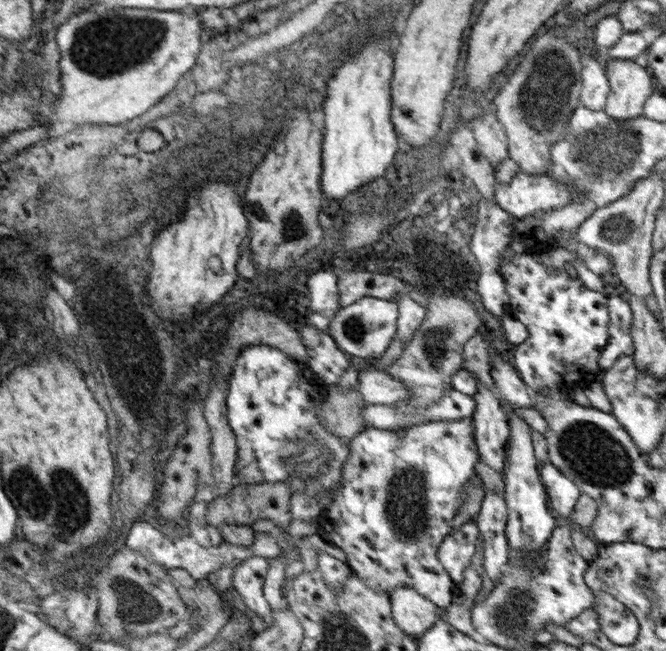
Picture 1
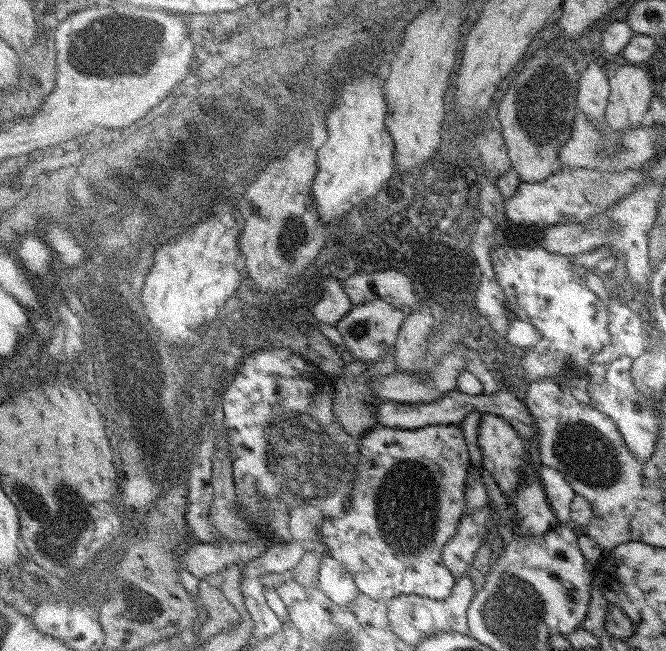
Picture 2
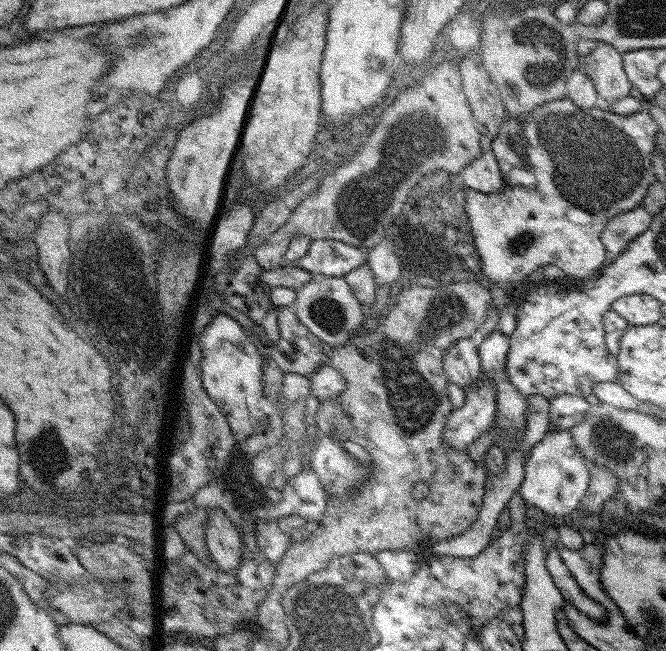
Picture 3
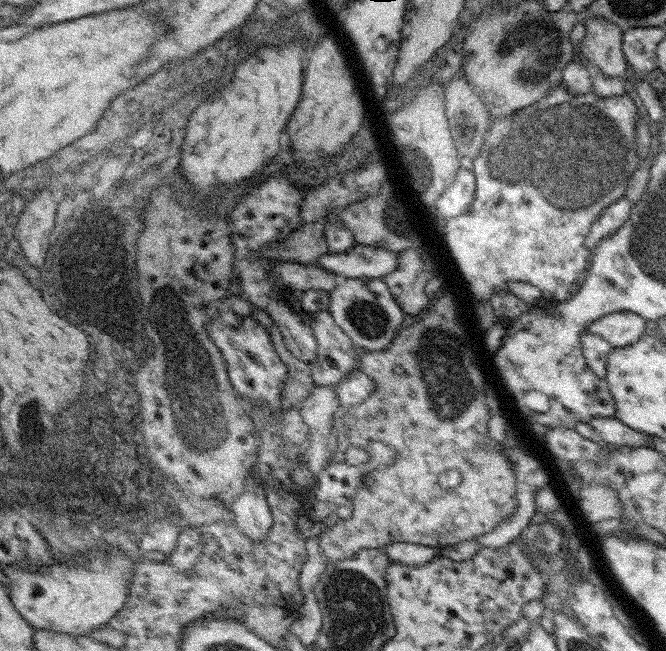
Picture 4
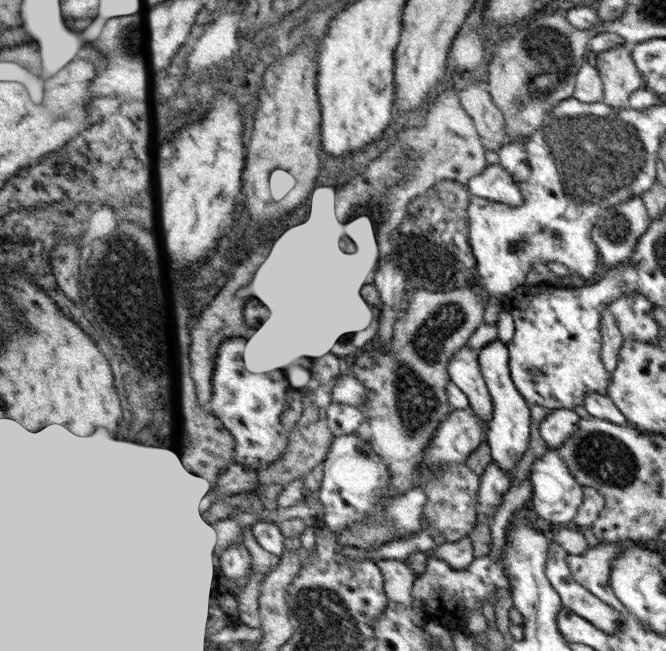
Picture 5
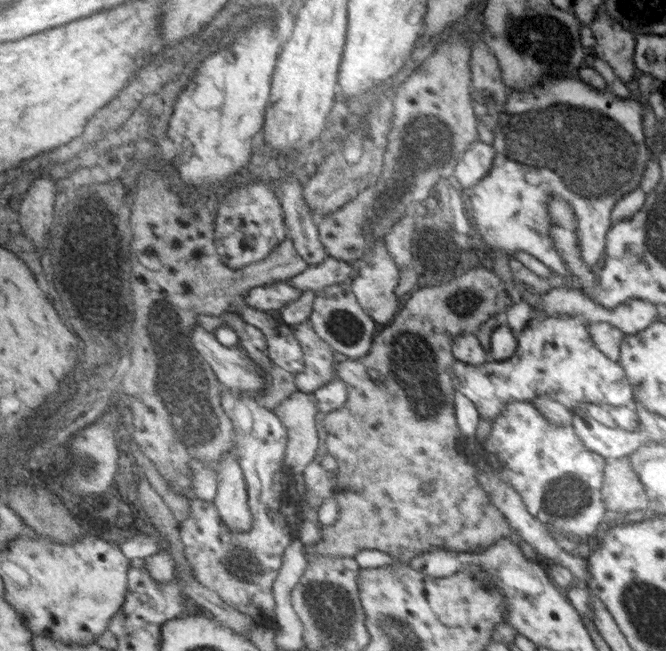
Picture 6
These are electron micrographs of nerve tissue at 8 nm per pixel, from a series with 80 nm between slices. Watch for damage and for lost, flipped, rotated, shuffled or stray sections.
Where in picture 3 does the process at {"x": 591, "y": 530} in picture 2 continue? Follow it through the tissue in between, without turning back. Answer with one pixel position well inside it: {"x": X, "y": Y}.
{"x": 652, "y": 466}

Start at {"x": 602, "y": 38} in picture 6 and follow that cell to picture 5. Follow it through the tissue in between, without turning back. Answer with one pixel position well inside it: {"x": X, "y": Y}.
{"x": 621, "y": 80}

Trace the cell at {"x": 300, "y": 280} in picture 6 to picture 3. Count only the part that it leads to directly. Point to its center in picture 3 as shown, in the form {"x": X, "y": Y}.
{"x": 325, "y": 257}

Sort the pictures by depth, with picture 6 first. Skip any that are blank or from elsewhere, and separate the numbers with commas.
6, 4, 3, 5, 1, 2

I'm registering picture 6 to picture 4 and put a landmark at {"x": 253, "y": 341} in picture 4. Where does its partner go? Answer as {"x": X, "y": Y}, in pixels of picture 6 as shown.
{"x": 246, "y": 354}

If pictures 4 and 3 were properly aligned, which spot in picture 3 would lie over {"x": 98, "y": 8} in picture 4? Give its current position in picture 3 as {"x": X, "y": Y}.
{"x": 75, "y": 22}

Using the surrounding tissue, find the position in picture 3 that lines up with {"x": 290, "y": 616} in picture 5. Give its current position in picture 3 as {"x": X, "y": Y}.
{"x": 294, "y": 624}

